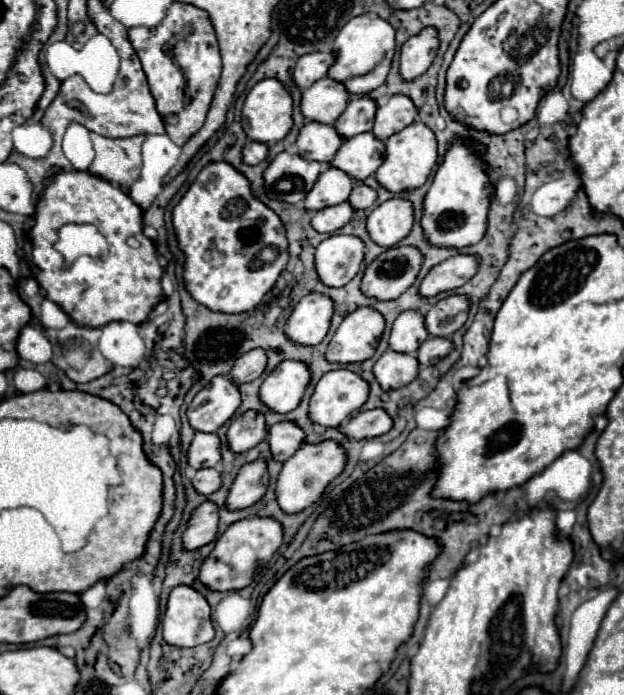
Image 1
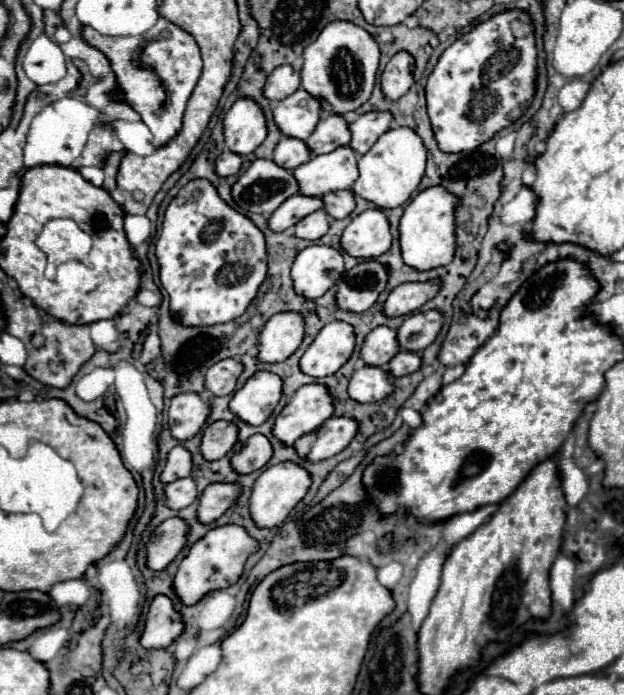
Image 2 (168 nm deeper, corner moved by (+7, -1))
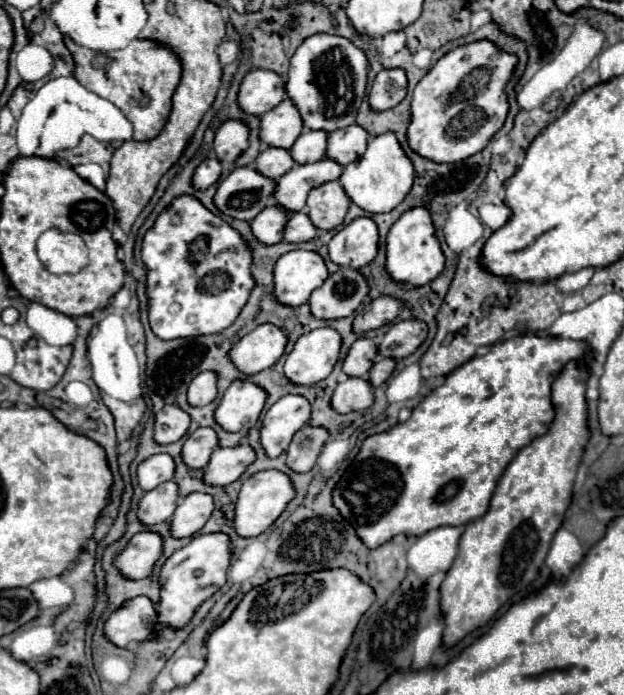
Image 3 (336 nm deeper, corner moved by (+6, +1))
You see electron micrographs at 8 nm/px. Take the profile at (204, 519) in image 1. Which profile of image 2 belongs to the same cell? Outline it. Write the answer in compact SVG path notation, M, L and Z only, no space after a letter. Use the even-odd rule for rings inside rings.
M168 518L162 522L148 542L148 566L164 570L186 546L190 526L182 518Z

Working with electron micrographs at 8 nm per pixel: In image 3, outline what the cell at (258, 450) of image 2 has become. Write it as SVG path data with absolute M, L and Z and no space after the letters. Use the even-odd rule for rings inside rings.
M247 444L235 448L215 448L203 468L203 484L227 486L235 482L253 460L255 452Z

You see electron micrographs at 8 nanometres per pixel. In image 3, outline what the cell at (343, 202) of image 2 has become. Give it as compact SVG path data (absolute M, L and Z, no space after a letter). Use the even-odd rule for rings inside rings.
M325 182L315 186L307 198L307 216L315 228L335 230L343 224L343 218L349 208L347 194L339 182Z

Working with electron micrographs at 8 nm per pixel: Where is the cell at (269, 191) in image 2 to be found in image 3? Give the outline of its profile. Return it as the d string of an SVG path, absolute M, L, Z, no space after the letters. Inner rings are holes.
M245 166L235 168L225 180L221 180L213 202L223 216L249 222L271 204L273 190L273 180L267 180L255 172L255 168Z

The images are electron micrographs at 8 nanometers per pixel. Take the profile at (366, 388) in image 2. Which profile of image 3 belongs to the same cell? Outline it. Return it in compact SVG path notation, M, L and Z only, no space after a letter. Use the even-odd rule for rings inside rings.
M345 378L337 384L331 396L331 408L337 414L349 414L355 410L367 410L373 404L371 384L363 378Z

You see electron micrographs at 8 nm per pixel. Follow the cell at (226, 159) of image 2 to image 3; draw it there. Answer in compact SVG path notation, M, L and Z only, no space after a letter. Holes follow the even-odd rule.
M215 158L203 160L193 174L193 188L195 190L207 190L211 184L215 184L221 176L221 164Z

